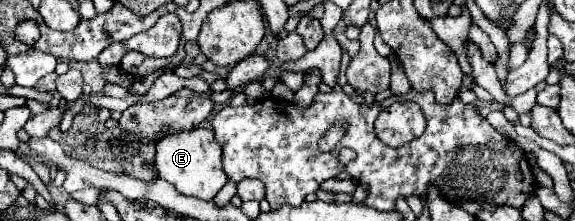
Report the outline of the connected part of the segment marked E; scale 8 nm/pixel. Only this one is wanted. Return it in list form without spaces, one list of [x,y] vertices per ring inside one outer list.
[[[196,127],[192,131],[162,137],[156,143],[156,167],[160,179],[172,183],[178,193],[186,197],[198,197],[202,201],[212,201],[228,183],[228,177],[222,169],[222,149],[214,139],[212,129]]]

